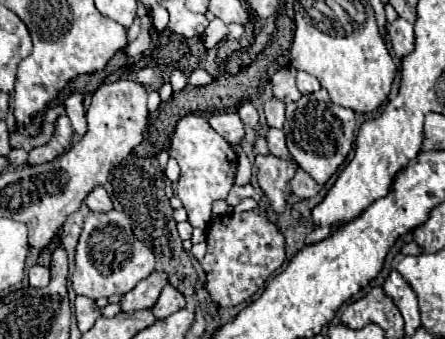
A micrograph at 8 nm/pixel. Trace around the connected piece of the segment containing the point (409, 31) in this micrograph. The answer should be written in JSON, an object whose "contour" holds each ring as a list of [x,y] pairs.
{"contour":[[[397,19],[395,23],[389,25],[389,41],[399,59],[409,55],[415,47],[415,37],[413,37],[413,25],[405,19]]]}

